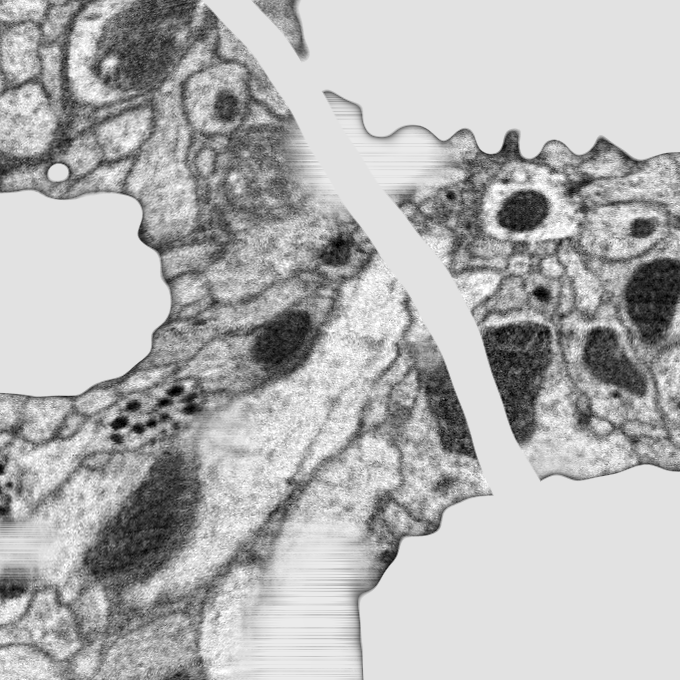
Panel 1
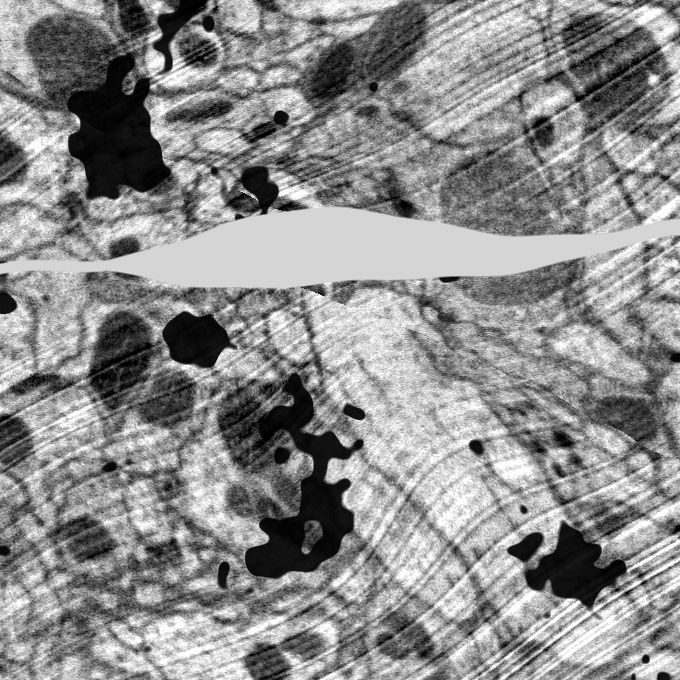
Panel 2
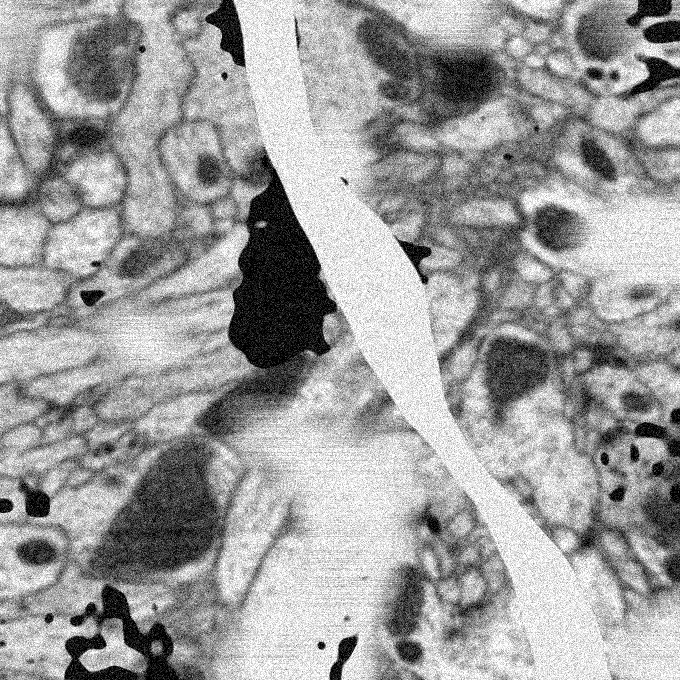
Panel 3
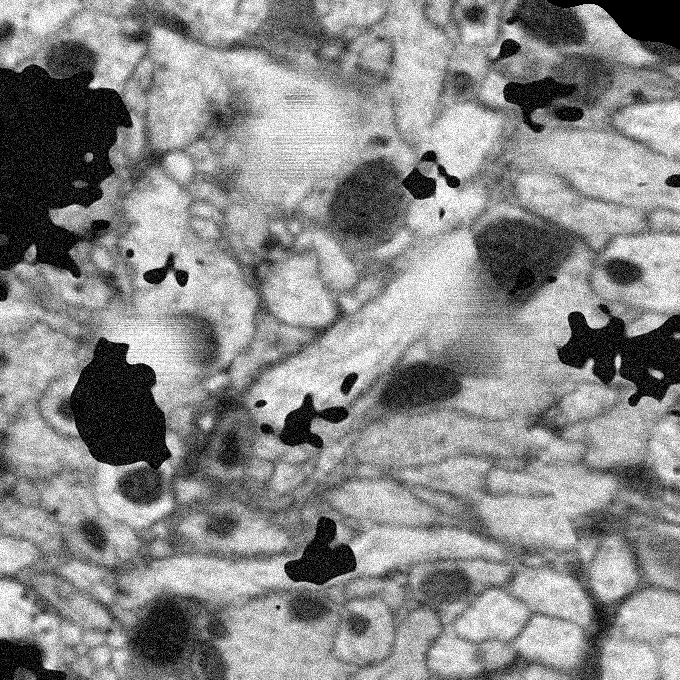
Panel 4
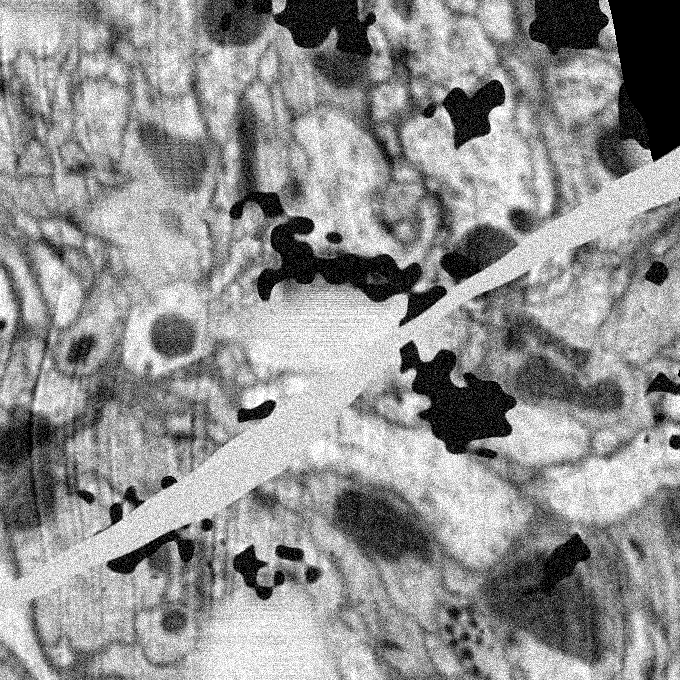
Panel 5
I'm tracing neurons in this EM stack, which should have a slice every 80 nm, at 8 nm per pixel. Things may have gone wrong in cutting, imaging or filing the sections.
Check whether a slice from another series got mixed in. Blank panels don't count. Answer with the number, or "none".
none

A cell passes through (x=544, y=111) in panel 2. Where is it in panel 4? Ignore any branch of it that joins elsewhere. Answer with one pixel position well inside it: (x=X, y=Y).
(x=364, y=636)

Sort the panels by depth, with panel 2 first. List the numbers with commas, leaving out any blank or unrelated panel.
2, 1, 5, 3, 4

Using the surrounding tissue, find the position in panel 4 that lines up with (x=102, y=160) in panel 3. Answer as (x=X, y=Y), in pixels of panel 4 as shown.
(x=444, y=672)

